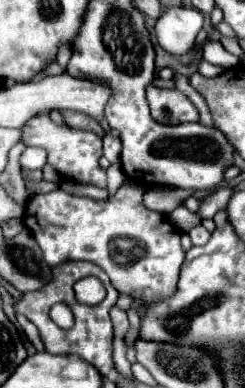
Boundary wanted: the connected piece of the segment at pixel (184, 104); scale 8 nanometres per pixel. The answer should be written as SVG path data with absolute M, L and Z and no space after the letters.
M154 84L146 86L146 98L152 110L152 118L162 124L182 124L198 122L198 110L194 104L174 88L158 88Z

